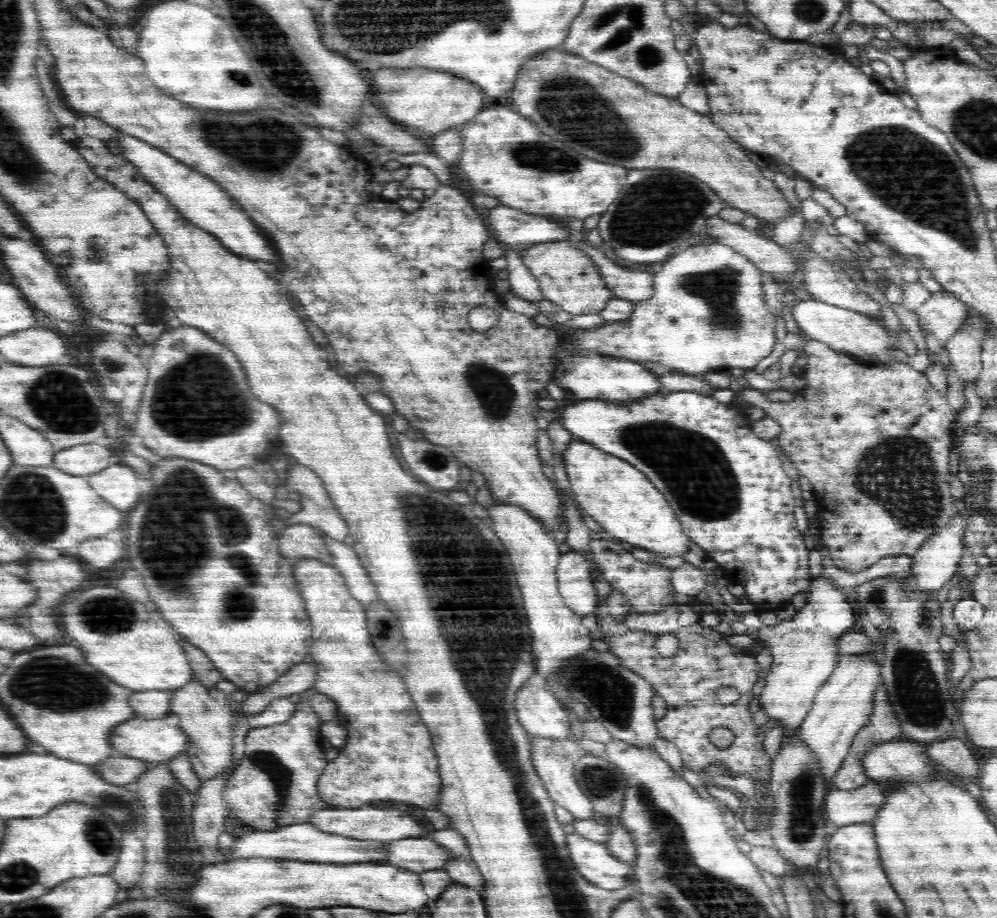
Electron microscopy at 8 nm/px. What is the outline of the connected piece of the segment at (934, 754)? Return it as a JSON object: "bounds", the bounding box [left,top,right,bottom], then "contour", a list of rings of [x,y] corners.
{"bounds":[927,734,981,776],"contour":[[[958,734],[942,741],[932,742],[928,744],[928,746],[929,750],[927,751],[927,754],[939,768],[951,771],[954,774],[961,774],[962,776],[980,775],[981,758],[974,758],[974,756],[972,756],[972,746],[966,745],[963,738],[959,737]]]}

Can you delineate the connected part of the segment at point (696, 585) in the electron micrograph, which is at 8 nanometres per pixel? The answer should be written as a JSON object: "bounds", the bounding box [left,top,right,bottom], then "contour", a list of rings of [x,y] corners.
{"bounds":[670,561,707,600],"contour":[[[684,561],[681,566],[672,569],[670,582],[676,594],[685,600],[704,593],[706,589],[707,573],[690,562]]]}

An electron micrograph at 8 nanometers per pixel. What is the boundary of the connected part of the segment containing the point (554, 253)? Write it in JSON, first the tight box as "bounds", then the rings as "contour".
{"bounds":[518,241,616,314],"contour":[[[568,241],[533,244],[518,252],[530,273],[539,280],[544,299],[570,314],[600,314],[606,303],[616,297],[605,284],[601,268],[581,247]]]}

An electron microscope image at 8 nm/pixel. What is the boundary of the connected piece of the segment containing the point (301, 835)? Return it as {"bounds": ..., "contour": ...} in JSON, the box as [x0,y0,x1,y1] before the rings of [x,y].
{"bounds":[230,824,387,864],"contour":[[[294,824],[273,831],[254,829],[254,832],[247,832],[244,836],[235,835],[230,860],[260,856],[310,862],[340,862],[340,864],[346,864],[346,862],[350,862],[350,864],[352,862],[383,862],[385,859],[383,846],[386,843],[387,841],[356,840],[339,834],[328,834],[310,824]]]}

